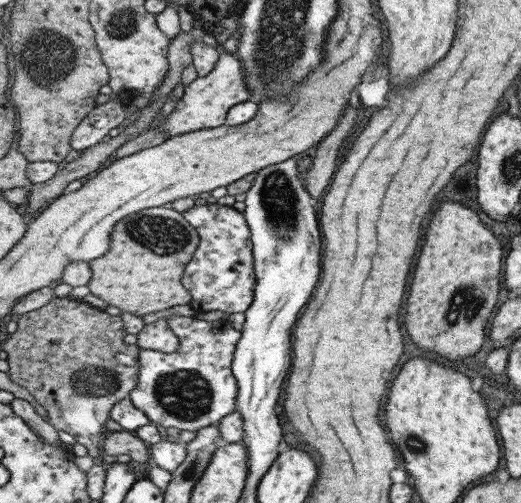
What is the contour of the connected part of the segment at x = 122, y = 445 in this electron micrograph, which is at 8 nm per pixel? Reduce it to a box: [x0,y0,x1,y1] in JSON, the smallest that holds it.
[100,429,149,470]

